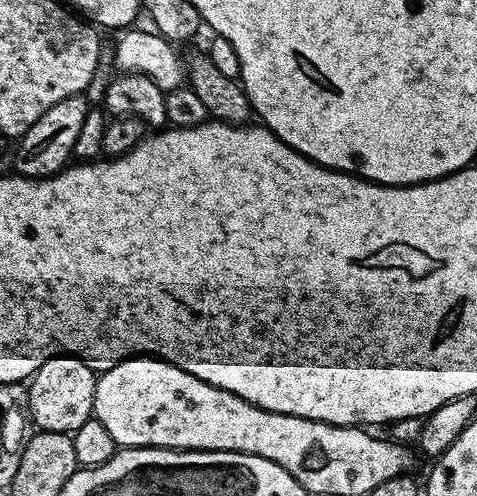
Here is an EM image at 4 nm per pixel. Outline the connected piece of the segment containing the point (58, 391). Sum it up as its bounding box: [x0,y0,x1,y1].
[27,353,98,433]

